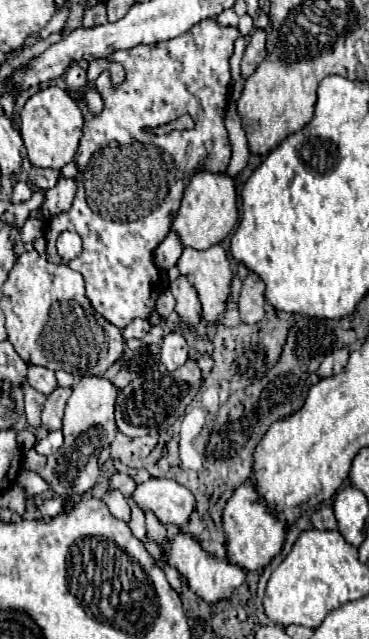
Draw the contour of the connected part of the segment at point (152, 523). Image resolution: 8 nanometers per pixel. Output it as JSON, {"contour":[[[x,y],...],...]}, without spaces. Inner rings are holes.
{"contour":[[[146,513],[146,531],[148,531],[148,539],[152,539],[160,549],[166,541],[166,527],[154,517],[154,513]]]}

